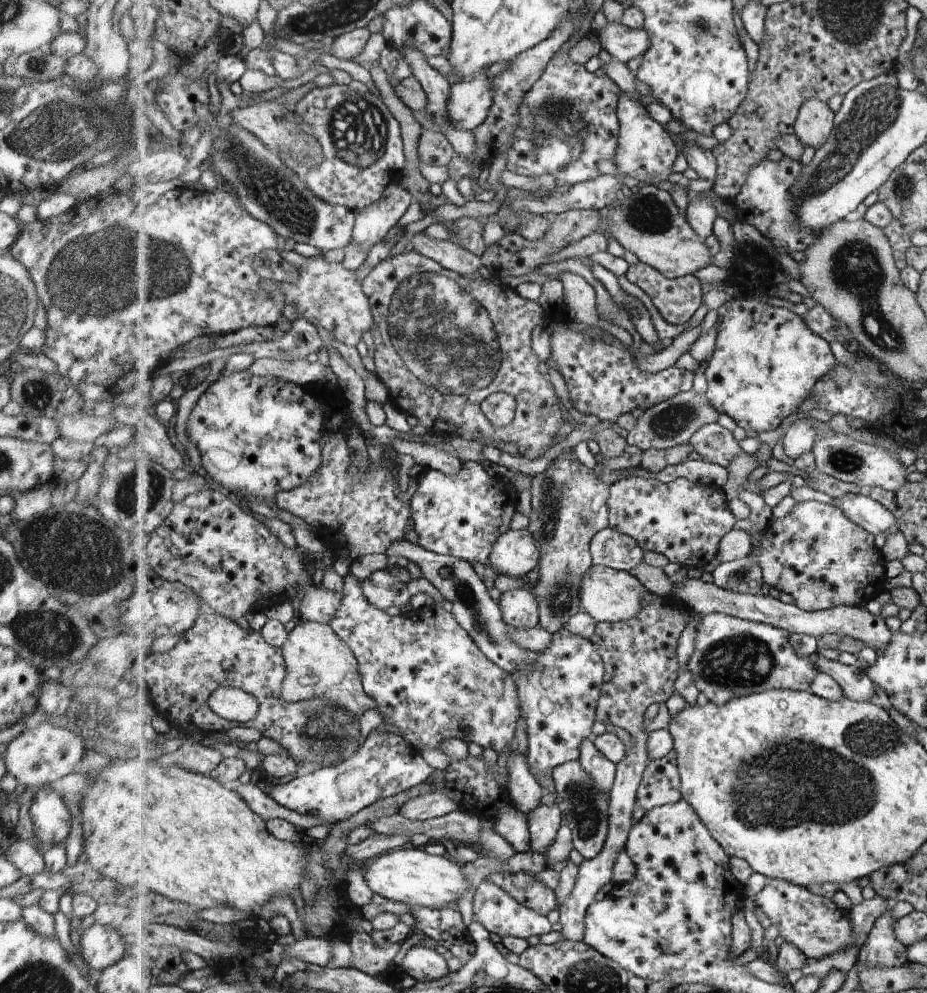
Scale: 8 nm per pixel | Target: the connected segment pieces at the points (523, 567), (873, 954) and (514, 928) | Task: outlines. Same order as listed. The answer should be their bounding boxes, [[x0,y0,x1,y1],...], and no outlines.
[[488,528,540,578],[856,909,909,974],[473,882,551,939]]

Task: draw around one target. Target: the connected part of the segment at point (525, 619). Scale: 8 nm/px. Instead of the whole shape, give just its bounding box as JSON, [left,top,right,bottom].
[498,589,541,629]

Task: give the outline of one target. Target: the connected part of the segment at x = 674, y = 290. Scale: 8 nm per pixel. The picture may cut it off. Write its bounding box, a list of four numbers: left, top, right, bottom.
[626,261,703,324]

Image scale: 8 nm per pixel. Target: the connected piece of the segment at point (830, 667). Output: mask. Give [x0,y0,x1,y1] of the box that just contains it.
[810,652,875,701]

